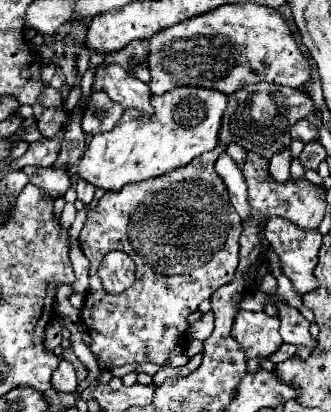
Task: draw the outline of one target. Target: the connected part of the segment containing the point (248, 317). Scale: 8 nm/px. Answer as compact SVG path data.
M242 310L234 318L230 334L248 358L266 358L282 346L278 326L280 320L276 316Z

